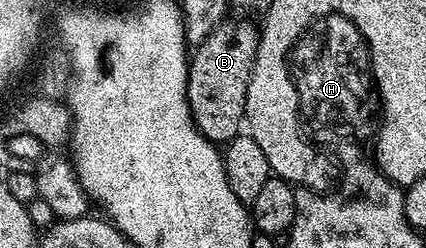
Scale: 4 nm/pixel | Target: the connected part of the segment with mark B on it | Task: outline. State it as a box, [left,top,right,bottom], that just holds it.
[187,22,260,144]

